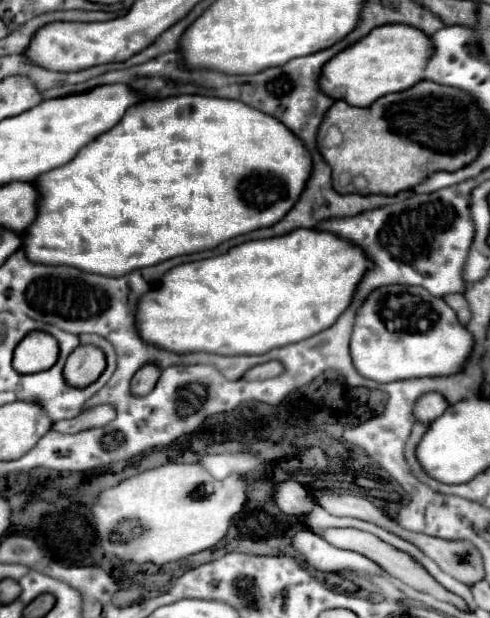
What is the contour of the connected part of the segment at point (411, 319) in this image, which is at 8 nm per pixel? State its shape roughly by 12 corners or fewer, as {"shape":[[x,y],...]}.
{"shape":[[423,287],[355,315],[351,361],[381,383],[453,375],[473,337]]}

